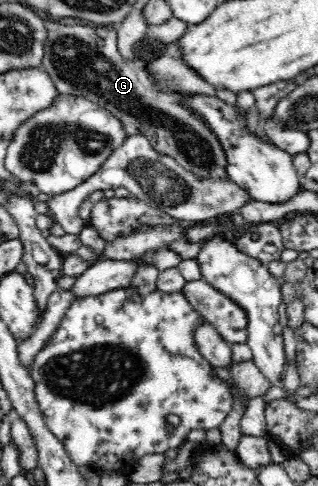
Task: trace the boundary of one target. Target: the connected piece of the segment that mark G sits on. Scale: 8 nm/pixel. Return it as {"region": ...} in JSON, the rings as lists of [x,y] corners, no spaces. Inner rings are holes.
{"region":[[[43,20],[47,26],[43,70],[51,76],[60,93],[83,96],[98,103],[120,119],[127,138],[144,135],[157,153],[172,157],[200,179],[230,180],[225,169],[225,152],[215,134],[198,115],[182,107],[182,94],[159,90],[145,79],[141,63],[123,59],[119,54],[115,25],[92,29],[84,25]]]}

